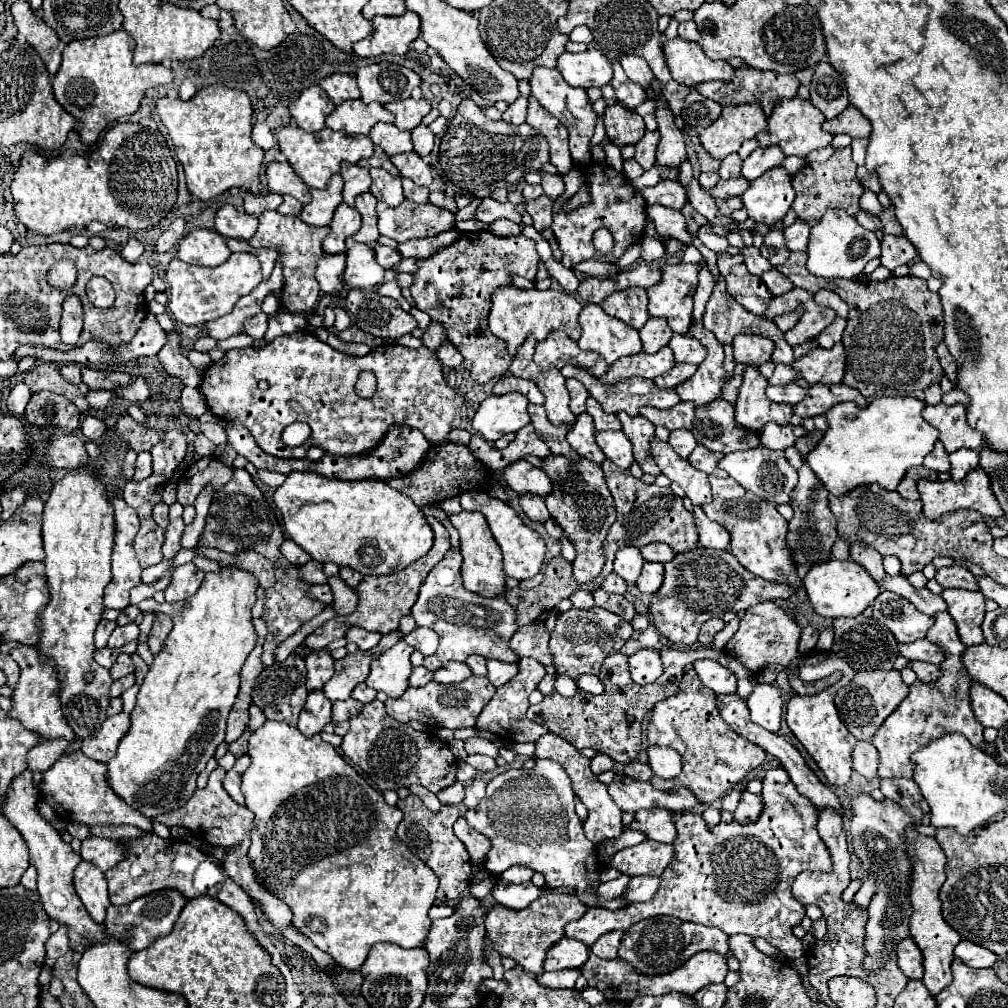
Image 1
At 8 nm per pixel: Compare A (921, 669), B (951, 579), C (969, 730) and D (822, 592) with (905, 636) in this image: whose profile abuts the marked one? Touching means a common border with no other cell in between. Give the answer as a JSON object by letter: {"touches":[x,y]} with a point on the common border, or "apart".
{"A":"apart","B":"apart","C":{"touches":[930,626]},"D":{"touches":[876,596]}}

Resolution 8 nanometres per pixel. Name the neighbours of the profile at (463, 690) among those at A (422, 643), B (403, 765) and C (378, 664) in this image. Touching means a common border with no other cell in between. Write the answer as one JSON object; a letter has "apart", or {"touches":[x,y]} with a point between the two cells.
{"A":"apart","B":{"touches":[393,717]},"C":{"touches":[400,696]}}

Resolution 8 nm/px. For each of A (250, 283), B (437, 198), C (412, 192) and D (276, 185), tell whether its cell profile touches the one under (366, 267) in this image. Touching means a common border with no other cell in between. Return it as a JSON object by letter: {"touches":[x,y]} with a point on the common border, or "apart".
{"A":"apart","B":"apart","C":"apart","D":"apart"}

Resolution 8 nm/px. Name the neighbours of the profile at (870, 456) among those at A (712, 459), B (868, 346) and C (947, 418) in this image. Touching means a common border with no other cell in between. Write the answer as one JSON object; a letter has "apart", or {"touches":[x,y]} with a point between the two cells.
{"A":"apart","B":{"touches":[889,395]},"C":{"touches":[928,422]}}

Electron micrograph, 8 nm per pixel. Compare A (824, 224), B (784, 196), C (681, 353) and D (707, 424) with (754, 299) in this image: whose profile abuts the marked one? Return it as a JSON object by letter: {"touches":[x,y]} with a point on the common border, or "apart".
{"A":"apart","B":"apart","C":"apart","D":"apart"}

